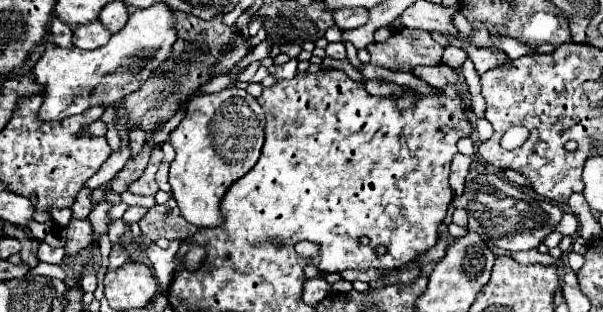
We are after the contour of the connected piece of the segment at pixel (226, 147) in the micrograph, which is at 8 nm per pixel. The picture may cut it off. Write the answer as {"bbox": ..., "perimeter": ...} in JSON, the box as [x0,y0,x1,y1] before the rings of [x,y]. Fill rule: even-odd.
{"bbox":[170,86,264,228],"perimeter":[[[232,86],[214,94],[198,94],[186,104],[186,114],[170,134],[176,158],[170,166],[170,186],[182,216],[204,228],[220,226],[220,200],[228,186],[242,178],[260,156],[264,144],[264,110],[244,88]]]}

